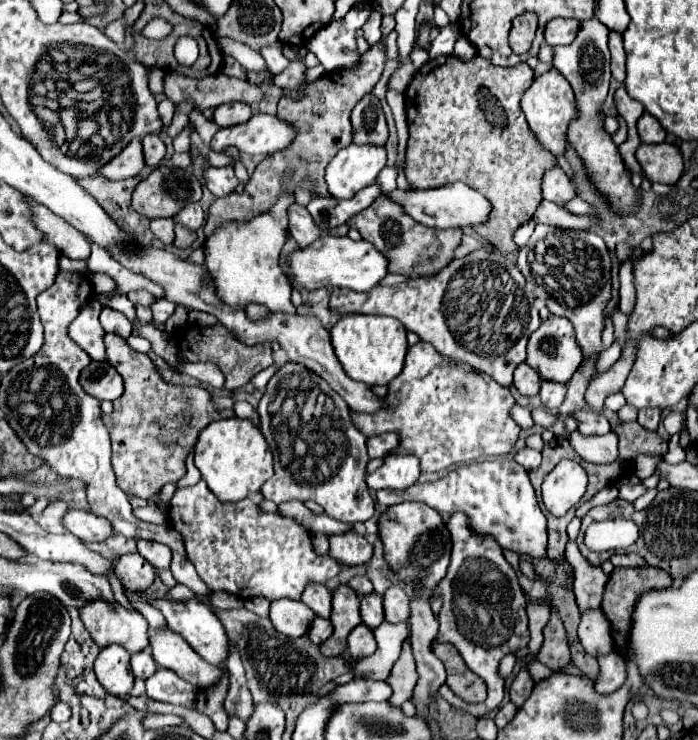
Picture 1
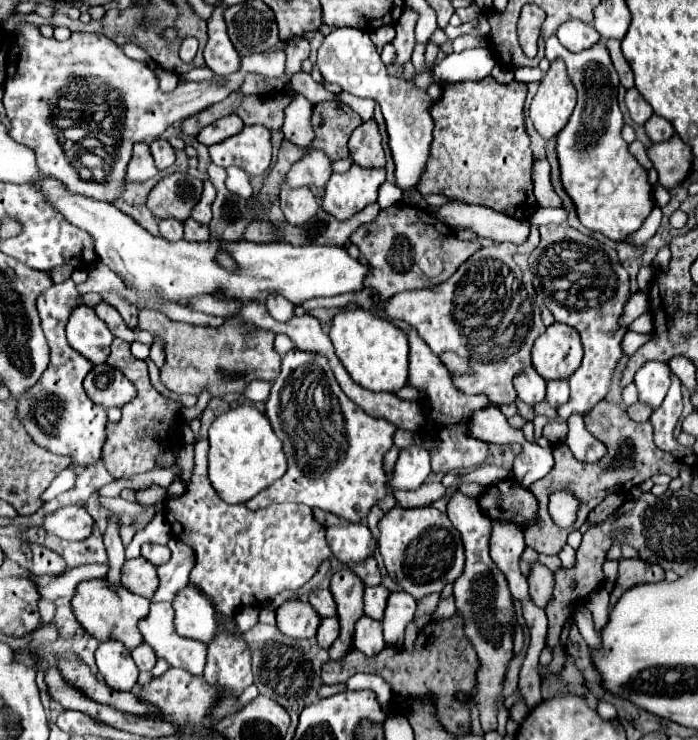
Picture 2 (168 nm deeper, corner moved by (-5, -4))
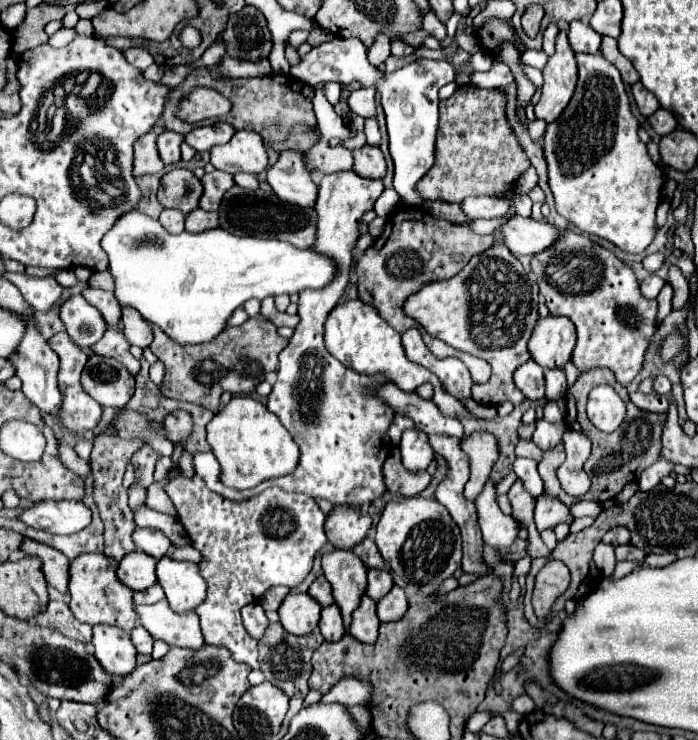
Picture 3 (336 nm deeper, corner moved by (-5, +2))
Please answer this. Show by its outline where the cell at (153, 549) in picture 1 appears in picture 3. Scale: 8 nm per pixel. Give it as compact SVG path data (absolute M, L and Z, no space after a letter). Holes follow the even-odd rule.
M135 529L133 541L139 551L155 557L157 561L161 561L169 553L169 549L173 547L171 541L157 529Z

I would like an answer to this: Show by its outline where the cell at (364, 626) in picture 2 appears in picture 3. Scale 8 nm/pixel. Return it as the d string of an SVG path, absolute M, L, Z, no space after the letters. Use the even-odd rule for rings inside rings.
M367 595L361 597L361 605L353 611L353 621L349 627L349 633L367 645L373 645L379 635L379 619L375 611L375 601Z

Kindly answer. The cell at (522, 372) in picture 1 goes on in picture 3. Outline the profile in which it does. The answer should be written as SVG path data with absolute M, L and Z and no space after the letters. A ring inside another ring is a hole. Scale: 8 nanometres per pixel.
M529 359L521 367L517 367L517 371L515 371L515 385L531 401L539 401L539 399L545 397L543 369L533 359Z

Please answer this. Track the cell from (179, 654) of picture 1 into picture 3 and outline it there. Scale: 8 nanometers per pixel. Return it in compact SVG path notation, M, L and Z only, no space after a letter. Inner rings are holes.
M165 599L155 605L141 605L139 617L151 637L165 641L169 647L197 651L205 645L205 639L201 637L199 617L195 613L173 613Z

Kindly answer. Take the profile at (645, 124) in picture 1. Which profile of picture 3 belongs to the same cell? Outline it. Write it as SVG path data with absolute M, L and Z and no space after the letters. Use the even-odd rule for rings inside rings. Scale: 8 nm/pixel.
M657 109L657 111L649 117L649 123L651 123L653 131L655 131L657 135L661 135L661 137L677 129L677 121L675 121L673 113L669 113L669 111L665 111L665 109Z

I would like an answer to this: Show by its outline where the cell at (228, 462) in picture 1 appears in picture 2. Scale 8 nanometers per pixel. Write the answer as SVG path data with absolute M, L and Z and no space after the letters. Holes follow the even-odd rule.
M239 405L235 409L229 409L211 423L209 427L209 479L217 495L225 503L235 505L235 503L249 501L259 491L263 491L273 481L277 481L281 475L285 475L285 471L287 471L287 459L283 453L283 443L273 433L271 423L265 417L265 413L257 411L253 405Z

